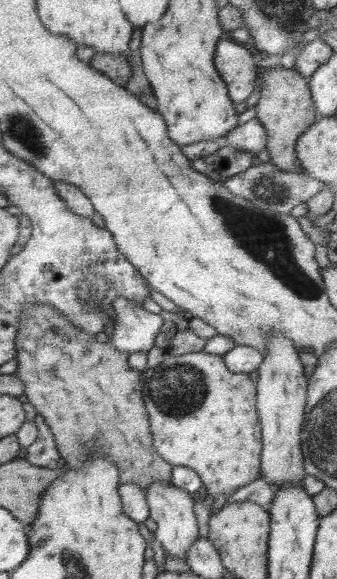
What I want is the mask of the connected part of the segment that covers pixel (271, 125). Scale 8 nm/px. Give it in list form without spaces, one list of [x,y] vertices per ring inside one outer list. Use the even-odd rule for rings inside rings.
[[[275,67],[266,72],[258,72],[259,100],[255,104],[255,119],[266,133],[264,158],[279,170],[290,173],[305,173],[299,166],[295,154],[297,138],[320,116],[313,106],[310,92],[303,78],[293,69]]]

